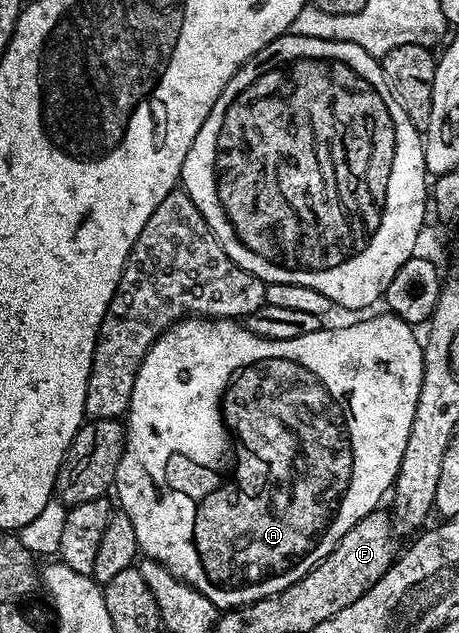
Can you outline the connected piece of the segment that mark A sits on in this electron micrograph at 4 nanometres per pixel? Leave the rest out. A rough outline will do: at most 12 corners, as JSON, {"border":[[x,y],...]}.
{"border":[[390,313],[180,319],[113,484],[220,609],[376,510],[423,380]]}

